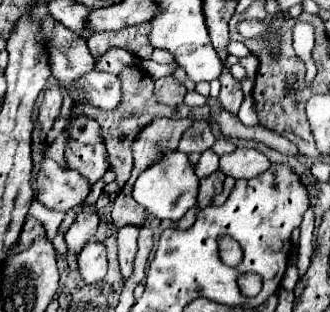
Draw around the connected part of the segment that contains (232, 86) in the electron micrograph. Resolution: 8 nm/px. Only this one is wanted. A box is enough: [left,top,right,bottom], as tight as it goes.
[218,64,242,114]

